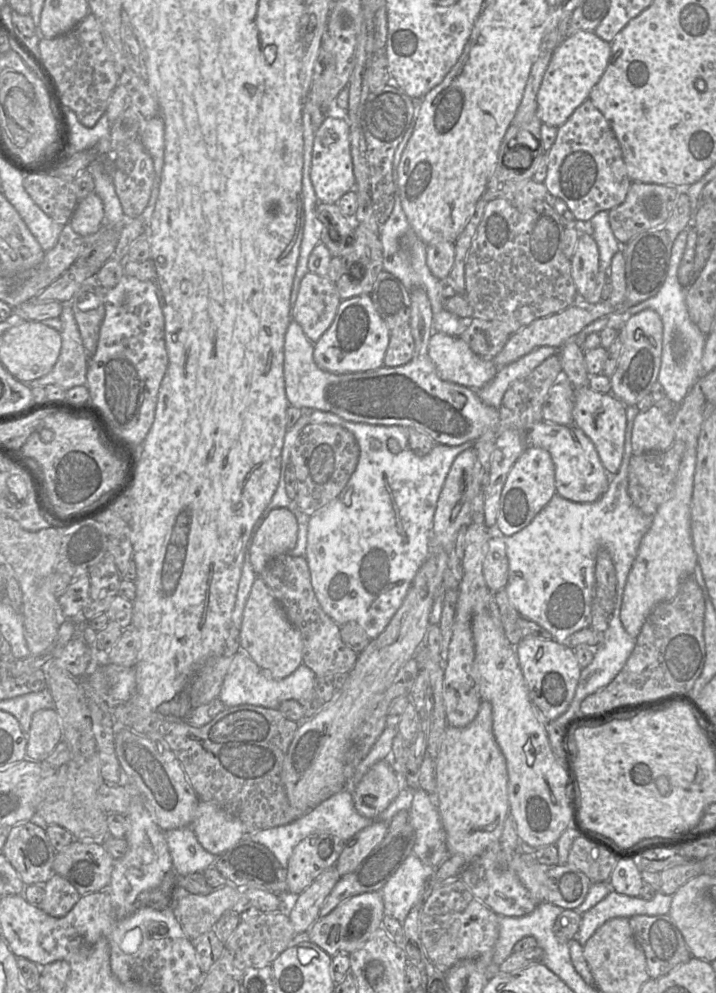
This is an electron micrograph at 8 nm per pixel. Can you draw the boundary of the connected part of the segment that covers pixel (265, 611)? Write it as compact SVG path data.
M256 577L244 608L240 626L240 647L240 650L245 651L273 679L280 680L289 676L303 663L302 636L260 577Z

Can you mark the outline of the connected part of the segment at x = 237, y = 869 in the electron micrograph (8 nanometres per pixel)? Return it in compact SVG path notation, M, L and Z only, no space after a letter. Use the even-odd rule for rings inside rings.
M244 836L235 845L219 855L215 867L226 879L227 883L243 890L258 888L273 892L277 895L287 893L287 870L281 866L275 855L263 844L254 842Z

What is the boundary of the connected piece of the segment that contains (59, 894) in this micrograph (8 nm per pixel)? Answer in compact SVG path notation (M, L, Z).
M57 874L44 884L44 890L44 899L37 906L55 918L66 916L82 897L67 879Z

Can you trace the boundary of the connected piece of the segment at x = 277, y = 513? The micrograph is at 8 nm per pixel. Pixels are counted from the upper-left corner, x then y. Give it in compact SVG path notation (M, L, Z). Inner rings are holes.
M288 508L272 509L249 540L250 562L257 576L271 560L289 553L295 547L297 538L295 515Z

